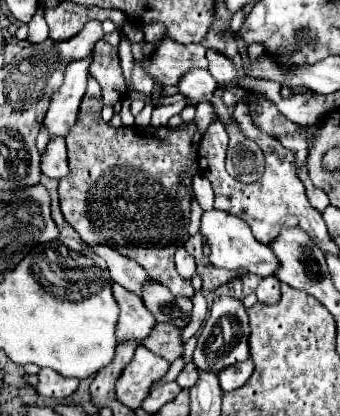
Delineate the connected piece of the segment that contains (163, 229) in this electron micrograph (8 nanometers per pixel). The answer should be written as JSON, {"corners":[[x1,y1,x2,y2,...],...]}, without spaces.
{"corners":[[89,76,79,116,65,138,71,172,59,182,61,214,89,246,107,244,115,248,141,264,151,280,165,284,175,296,191,298,193,286,177,274,173,254,191,216,191,190,185,186,185,198,179,198,177,192,181,174,197,170,197,154,191,148,197,126,191,122,177,130,165,126,113,128,101,118,99,90,97,80]]}

